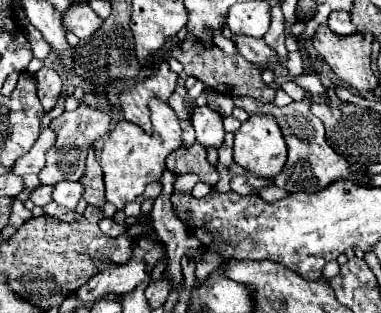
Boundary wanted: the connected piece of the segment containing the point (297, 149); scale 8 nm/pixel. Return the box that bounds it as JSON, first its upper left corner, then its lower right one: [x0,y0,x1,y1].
[234,96,358,194]

